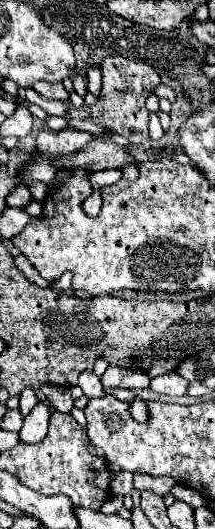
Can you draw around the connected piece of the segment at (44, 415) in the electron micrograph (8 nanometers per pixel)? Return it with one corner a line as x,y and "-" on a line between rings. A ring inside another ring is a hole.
40,401
26,417
24,427
20,429
20,441
22,443
40,443
46,437
48,431
48,419
50,419
50,407

